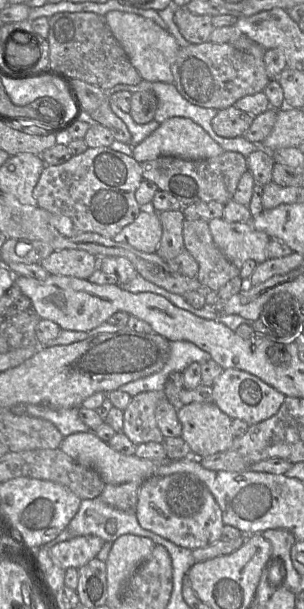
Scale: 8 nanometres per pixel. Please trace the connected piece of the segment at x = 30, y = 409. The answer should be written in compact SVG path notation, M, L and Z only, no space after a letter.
M26 405L26 414L52 422L63 438L74 433L92 432L78 416L78 408L51 409L41 405Z

